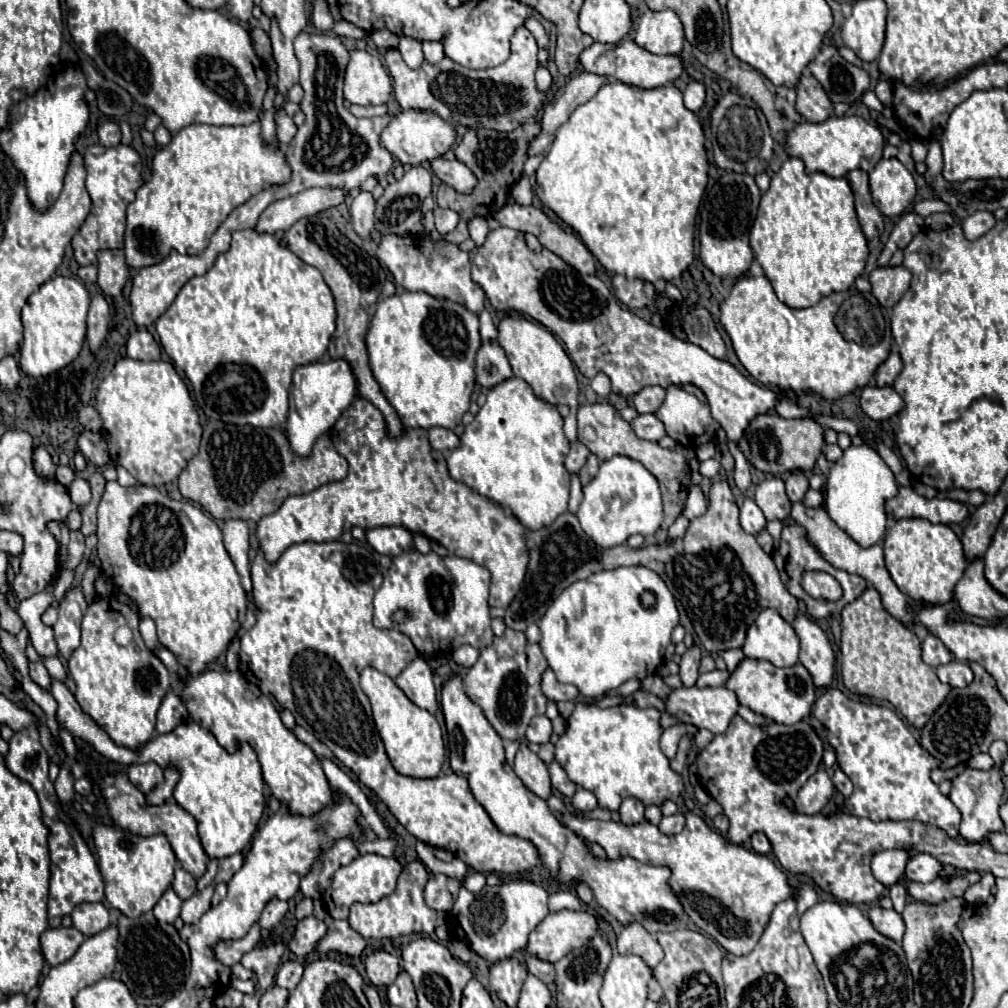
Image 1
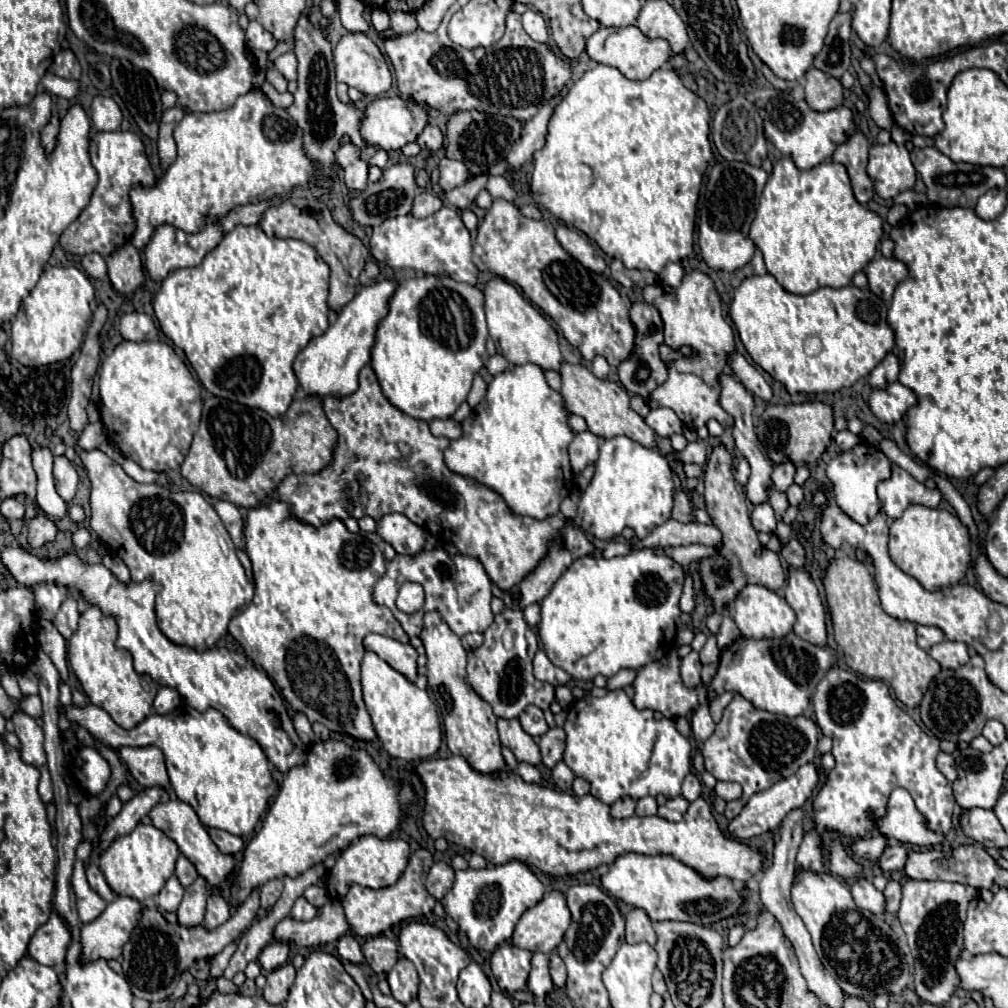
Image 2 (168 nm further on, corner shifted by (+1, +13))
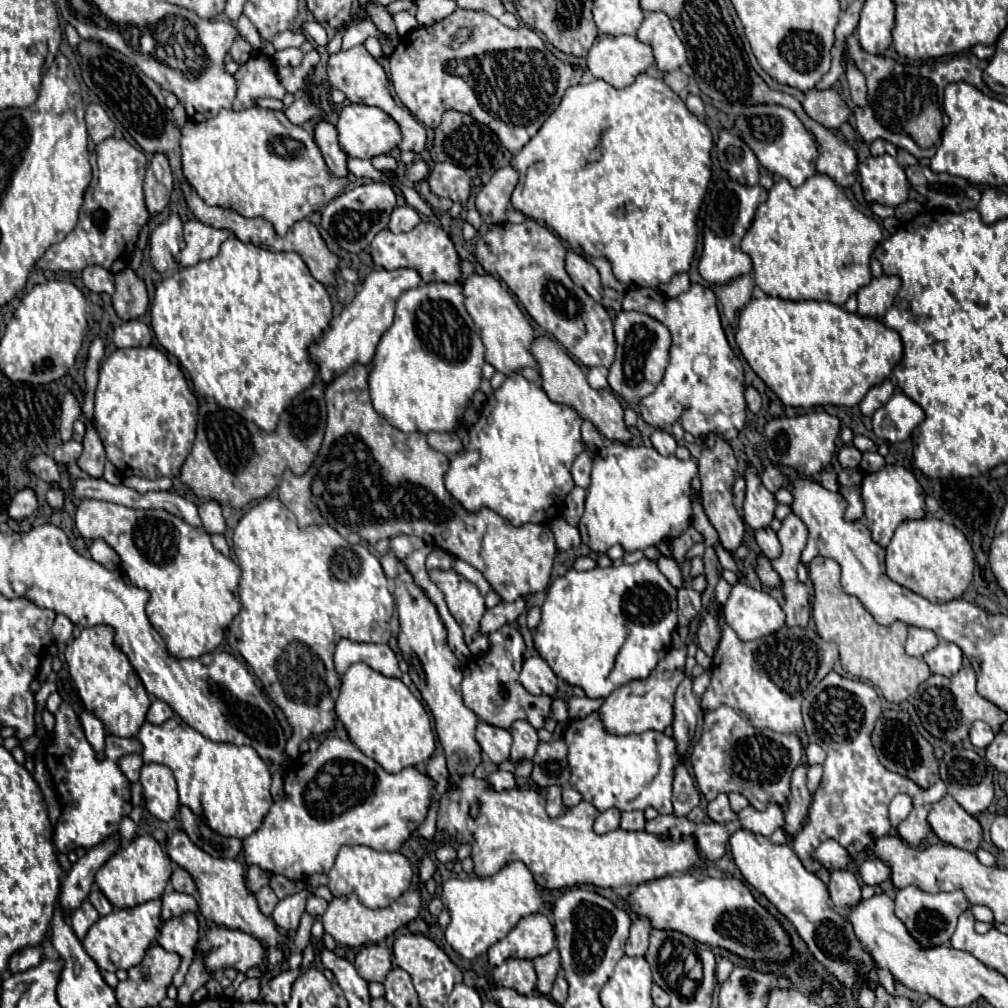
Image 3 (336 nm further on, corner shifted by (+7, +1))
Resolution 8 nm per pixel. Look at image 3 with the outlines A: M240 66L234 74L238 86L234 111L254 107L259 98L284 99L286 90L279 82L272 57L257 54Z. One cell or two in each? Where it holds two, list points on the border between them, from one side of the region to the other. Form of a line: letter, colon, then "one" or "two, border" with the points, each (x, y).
A: one

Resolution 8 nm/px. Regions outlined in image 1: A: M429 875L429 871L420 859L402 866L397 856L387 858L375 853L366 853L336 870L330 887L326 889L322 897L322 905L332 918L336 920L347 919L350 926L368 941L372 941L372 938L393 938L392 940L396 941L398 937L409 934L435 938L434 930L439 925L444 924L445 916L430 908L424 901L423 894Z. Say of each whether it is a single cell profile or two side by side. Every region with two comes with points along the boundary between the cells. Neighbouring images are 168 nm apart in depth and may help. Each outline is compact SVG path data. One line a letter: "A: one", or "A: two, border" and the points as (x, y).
A: two, border (403, 866), (395, 887), (388, 895), (374, 902), (355, 902), (348, 909), (347, 919)

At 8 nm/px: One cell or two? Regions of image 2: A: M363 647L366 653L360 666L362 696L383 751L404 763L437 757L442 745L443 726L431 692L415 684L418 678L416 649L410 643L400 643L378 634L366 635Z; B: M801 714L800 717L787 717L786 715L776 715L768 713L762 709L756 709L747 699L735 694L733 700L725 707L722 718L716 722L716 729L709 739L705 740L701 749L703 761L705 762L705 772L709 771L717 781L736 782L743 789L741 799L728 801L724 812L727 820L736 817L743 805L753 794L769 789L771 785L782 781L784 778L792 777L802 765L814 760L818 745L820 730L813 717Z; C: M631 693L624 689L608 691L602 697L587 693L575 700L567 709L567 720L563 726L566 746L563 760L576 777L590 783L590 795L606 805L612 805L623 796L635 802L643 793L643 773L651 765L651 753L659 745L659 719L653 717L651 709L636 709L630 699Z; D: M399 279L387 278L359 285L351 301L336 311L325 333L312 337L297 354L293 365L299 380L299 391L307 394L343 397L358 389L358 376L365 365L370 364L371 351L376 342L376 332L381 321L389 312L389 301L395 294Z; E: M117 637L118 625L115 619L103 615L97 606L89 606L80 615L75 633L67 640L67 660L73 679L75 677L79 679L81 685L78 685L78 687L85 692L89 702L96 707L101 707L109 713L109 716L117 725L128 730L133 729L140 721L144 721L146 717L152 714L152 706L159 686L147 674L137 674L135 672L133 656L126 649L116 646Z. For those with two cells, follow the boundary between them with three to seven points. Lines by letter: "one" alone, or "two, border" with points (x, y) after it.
A: two, border (366, 652), (372, 650), (380, 658), (414, 682)
B: one
C: one
D: one
E: one

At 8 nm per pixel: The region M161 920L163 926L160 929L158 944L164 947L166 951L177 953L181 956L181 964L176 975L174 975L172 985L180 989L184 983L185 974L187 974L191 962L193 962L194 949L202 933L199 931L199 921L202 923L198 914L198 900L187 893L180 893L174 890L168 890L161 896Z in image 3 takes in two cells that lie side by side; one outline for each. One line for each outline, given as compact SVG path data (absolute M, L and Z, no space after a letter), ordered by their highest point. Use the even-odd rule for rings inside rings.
M168 890L161 896L161 920L163 922L185 912L198 914L198 900L187 893Z
M185 912L163 922L160 929L158 944L164 947L166 951L181 956L179 970L177 970L172 981L172 985L177 990L183 985L185 974L193 962L194 949L196 949L202 933L202 929L199 931L199 921L202 923L199 914Z

